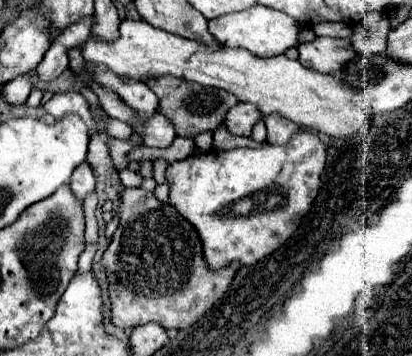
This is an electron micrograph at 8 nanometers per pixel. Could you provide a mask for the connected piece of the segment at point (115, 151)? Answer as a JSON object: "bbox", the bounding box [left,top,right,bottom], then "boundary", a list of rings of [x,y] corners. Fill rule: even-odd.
{"bbox":[109,139,133,169],"boundary":[[[109,139],[109,153],[113,157],[113,163],[117,169],[125,169],[127,167],[127,153],[133,149],[133,145],[129,141],[121,141],[121,139]]]}

